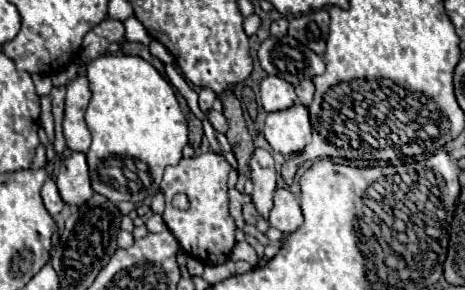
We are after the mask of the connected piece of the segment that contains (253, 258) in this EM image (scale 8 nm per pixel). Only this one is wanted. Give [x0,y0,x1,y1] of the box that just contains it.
[230,242,260,266]

